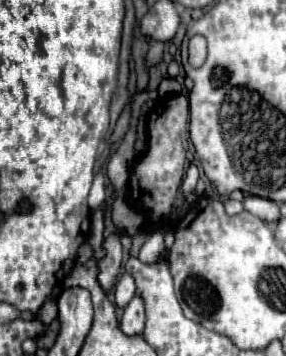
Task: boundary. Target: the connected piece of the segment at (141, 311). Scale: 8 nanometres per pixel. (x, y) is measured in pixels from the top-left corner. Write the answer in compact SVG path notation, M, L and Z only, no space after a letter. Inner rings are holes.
M133 296L133 300L125 306L123 318L121 318L121 330L129 336L141 334L145 328L145 302L139 296Z

